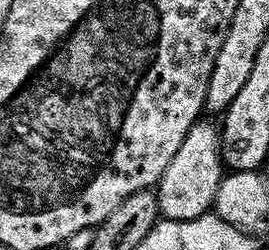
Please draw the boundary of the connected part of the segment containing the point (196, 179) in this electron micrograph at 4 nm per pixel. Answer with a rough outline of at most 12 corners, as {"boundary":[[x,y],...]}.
{"boundary":[[197,120],[154,186],[165,221],[212,209],[217,126]]}

